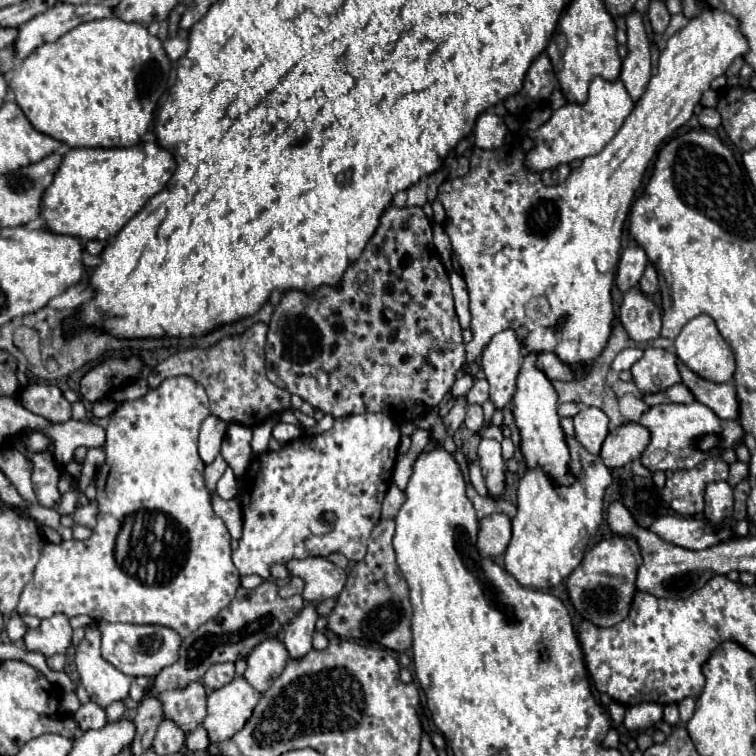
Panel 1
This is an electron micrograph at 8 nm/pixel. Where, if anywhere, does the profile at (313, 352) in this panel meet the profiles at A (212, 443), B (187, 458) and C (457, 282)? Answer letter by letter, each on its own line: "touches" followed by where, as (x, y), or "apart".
A: apart
B: apart
C: touches (454, 303)

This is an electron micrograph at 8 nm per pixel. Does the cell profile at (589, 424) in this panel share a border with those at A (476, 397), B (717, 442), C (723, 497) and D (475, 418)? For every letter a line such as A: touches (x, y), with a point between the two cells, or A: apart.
A: apart
B: apart
C: apart
D: apart

